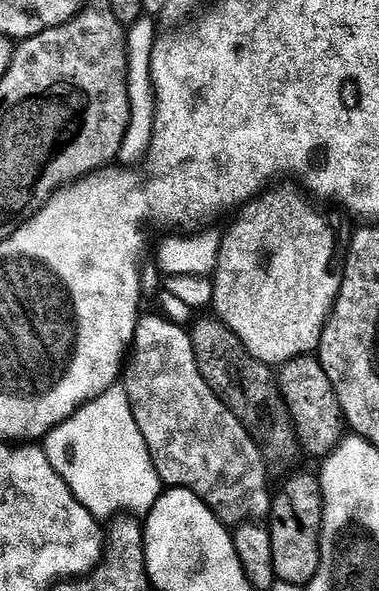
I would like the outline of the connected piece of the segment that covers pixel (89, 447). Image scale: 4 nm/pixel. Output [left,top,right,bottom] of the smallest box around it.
[41,386,165,518]

